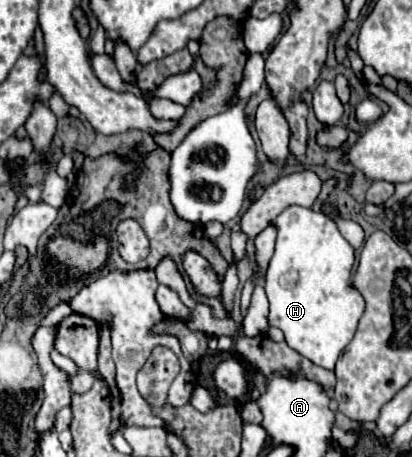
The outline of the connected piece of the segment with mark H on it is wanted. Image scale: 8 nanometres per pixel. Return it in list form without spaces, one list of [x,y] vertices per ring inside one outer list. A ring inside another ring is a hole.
[[[288,207],[272,223],[278,227],[278,241],[264,285],[270,301],[268,323],[284,331],[292,349],[332,371],[364,313],[364,299],[350,285],[354,249],[330,217],[312,209]]]

